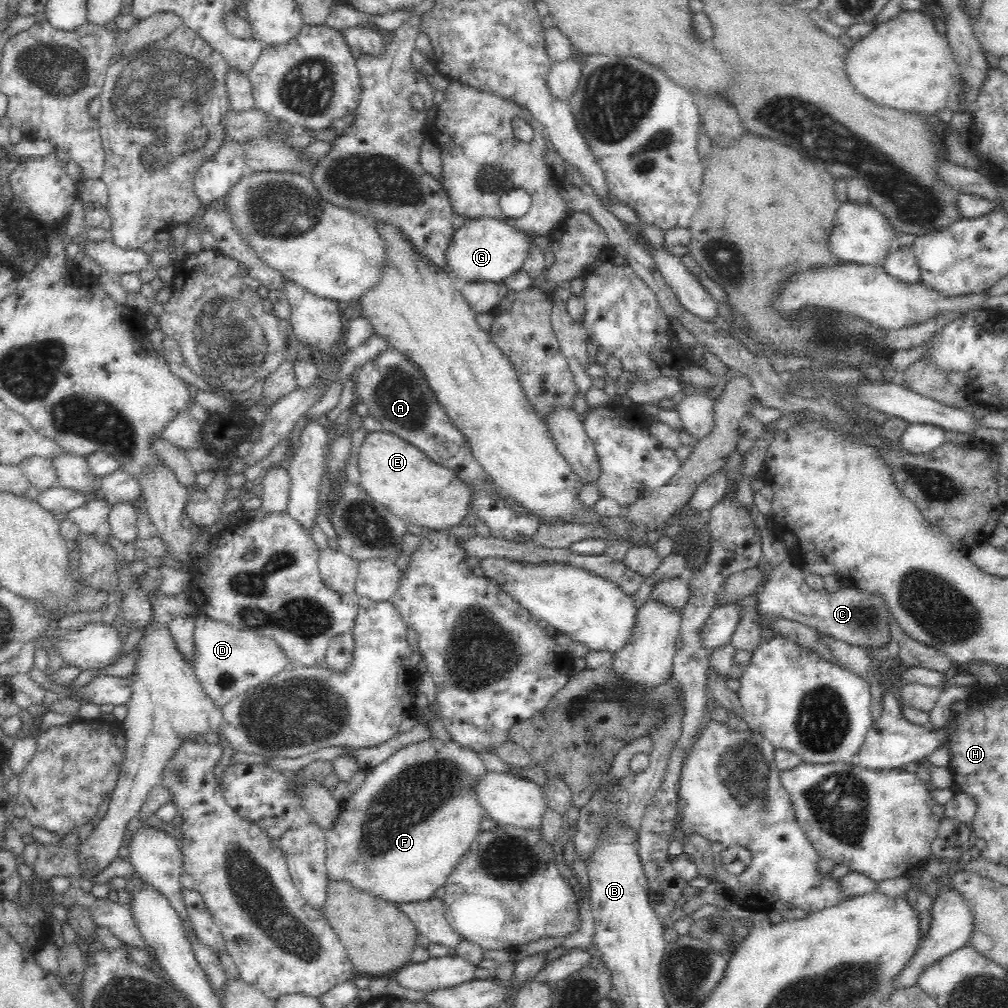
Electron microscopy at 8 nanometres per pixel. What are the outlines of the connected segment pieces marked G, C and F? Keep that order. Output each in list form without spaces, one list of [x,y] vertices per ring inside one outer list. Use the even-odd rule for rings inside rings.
[[[495,218],[467,219],[462,227],[455,230],[448,246],[446,261],[449,271],[456,272],[458,278],[466,281],[502,283],[508,276],[523,269],[532,250],[533,237],[515,228],[514,224]]]
[[[739,471],[736,478],[735,496],[743,507],[749,508],[750,516],[759,527],[762,537],[762,559],[772,564],[772,570],[763,586],[762,591],[757,591],[756,608],[753,618],[760,626],[771,623],[776,617],[778,620],[798,621],[818,632],[824,633],[836,640],[854,644],[861,647],[882,646],[890,642],[888,633],[888,622],[896,624],[894,617],[890,616],[884,599],[880,595],[872,595],[858,587],[841,586],[836,592],[829,592],[826,589],[812,591],[805,583],[805,576],[802,571],[794,565],[794,561],[788,557],[790,550],[787,545],[772,533],[770,520],[761,515],[753,500],[753,491],[750,488],[750,478]]]
[[[430,738],[417,744],[410,744],[392,754],[385,762],[374,766],[372,769],[368,769],[366,772],[366,780],[364,780],[362,786],[354,792],[351,798],[341,805],[335,825],[330,827],[325,834],[327,849],[325,865],[327,866],[327,875],[331,880],[347,880],[352,886],[393,904],[426,900],[433,897],[434,892],[445,884],[448,876],[451,875],[456,864],[471,848],[480,831],[492,832],[499,825],[493,818],[487,816],[487,812],[474,792],[474,784],[488,774],[487,767],[478,753],[470,748],[464,748],[456,742]]]

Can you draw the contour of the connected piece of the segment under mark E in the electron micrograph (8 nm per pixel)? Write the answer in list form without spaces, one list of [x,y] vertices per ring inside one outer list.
[[[374,431],[366,434],[359,450],[358,466],[360,486],[408,525],[442,531],[460,524],[469,513],[468,485],[454,471],[434,463],[420,449],[392,433]]]

